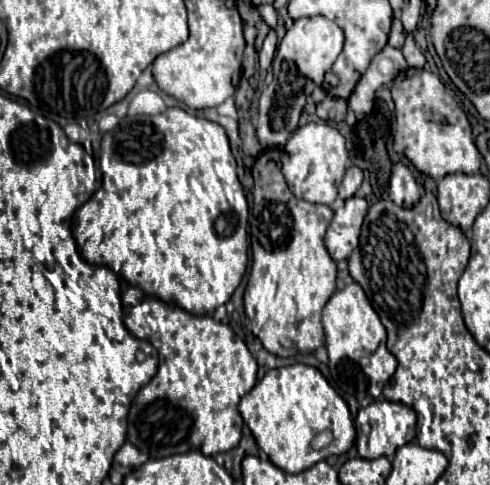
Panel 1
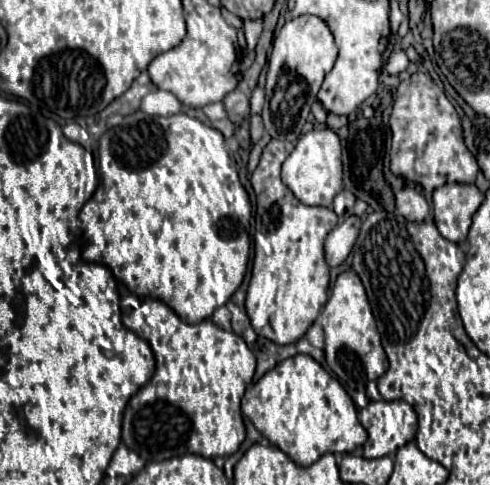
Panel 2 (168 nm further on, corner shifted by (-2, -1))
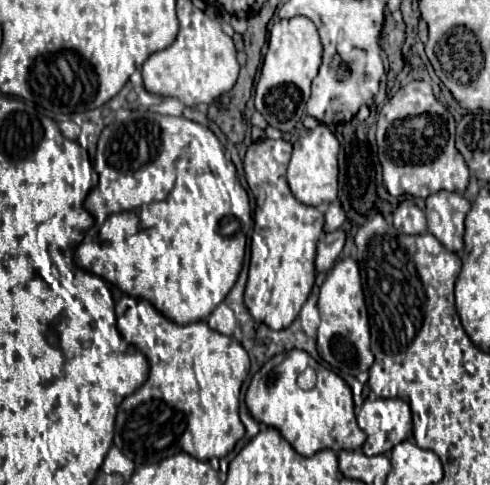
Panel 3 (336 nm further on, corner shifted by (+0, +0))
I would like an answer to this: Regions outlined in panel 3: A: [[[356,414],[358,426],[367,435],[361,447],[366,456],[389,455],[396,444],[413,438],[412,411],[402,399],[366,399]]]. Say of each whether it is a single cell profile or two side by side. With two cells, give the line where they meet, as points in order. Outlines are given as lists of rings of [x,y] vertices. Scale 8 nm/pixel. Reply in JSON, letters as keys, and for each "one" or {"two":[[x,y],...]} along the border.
{"A":"one"}

